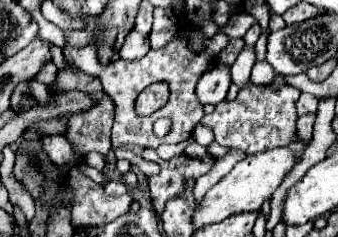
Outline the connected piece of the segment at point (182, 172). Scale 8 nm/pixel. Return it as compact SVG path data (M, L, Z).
M153 147L143 149L141 157L161 165L161 173L157 177L149 177L151 199L153 199L153 207L157 215L161 215L167 199L173 199L187 189L187 181L205 175L215 163L215 159L209 155L205 155L203 159L199 157L191 159L187 153L179 153L173 159L163 161Z

